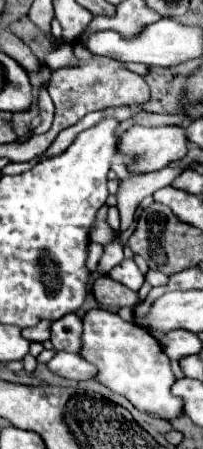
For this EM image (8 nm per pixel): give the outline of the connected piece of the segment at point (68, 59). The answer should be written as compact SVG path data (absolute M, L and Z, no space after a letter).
M63 42L63 46L59 50L53 50L51 54L45 56L43 60L45 66L49 66L51 70L59 70L63 66L73 66L75 64L75 52L73 52L73 44Z

